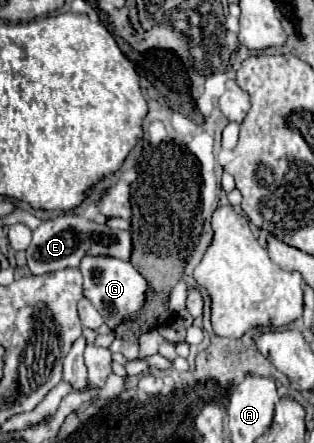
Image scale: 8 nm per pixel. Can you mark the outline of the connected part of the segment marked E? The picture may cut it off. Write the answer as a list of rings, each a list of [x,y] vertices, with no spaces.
[[[59,214],[55,218],[43,220],[33,232],[33,242],[27,248],[27,266],[31,274],[41,276],[47,272],[57,272],[69,266],[79,266],[85,254],[109,254],[121,260],[129,260],[131,254],[131,234],[127,230],[111,230],[105,224],[85,220],[79,214]]]

